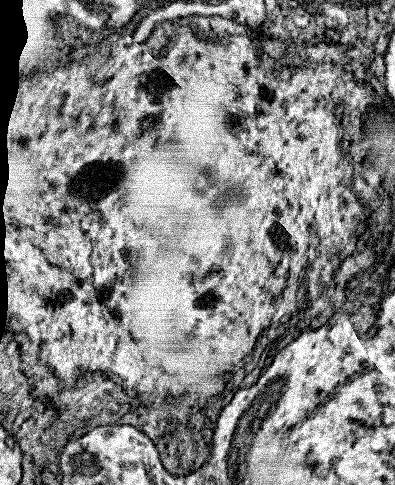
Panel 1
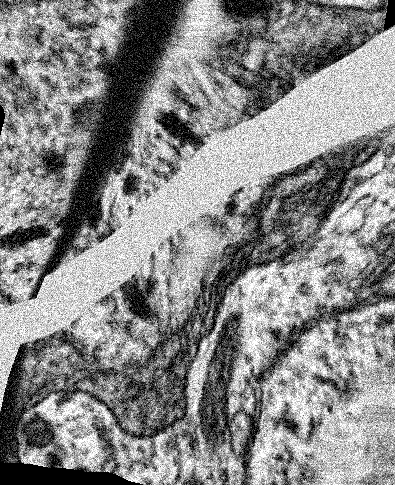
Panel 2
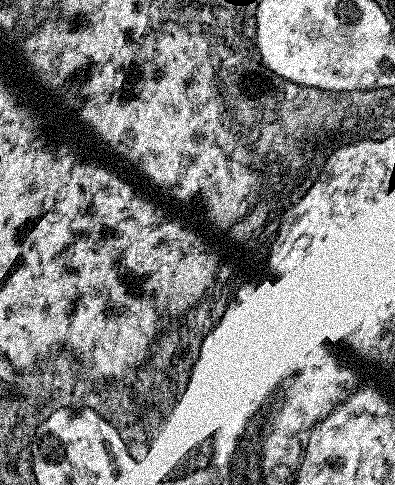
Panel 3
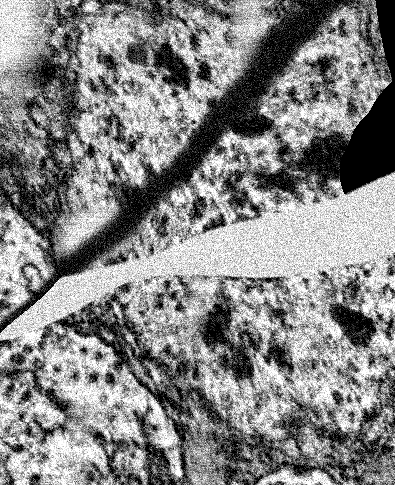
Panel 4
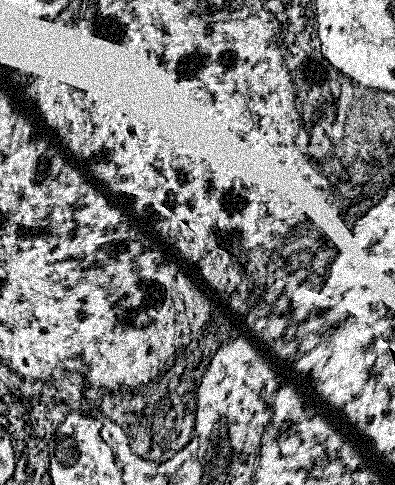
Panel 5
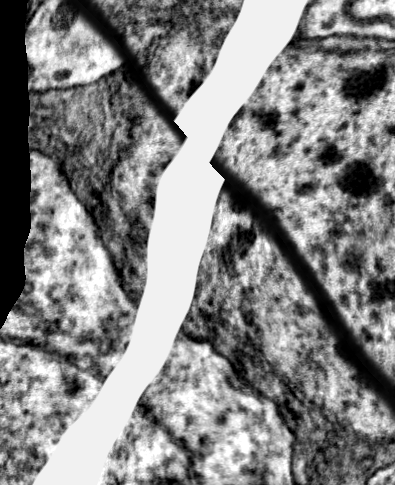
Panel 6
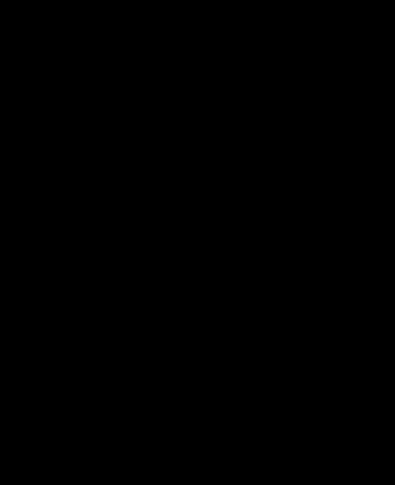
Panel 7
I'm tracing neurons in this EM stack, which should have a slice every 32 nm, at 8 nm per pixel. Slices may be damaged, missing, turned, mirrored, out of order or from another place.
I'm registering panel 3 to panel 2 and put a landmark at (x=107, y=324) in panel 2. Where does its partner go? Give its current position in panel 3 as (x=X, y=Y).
(x=101, y=315)

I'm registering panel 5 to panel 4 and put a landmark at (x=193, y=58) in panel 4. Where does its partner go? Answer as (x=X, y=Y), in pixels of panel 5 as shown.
(x=171, y=48)

